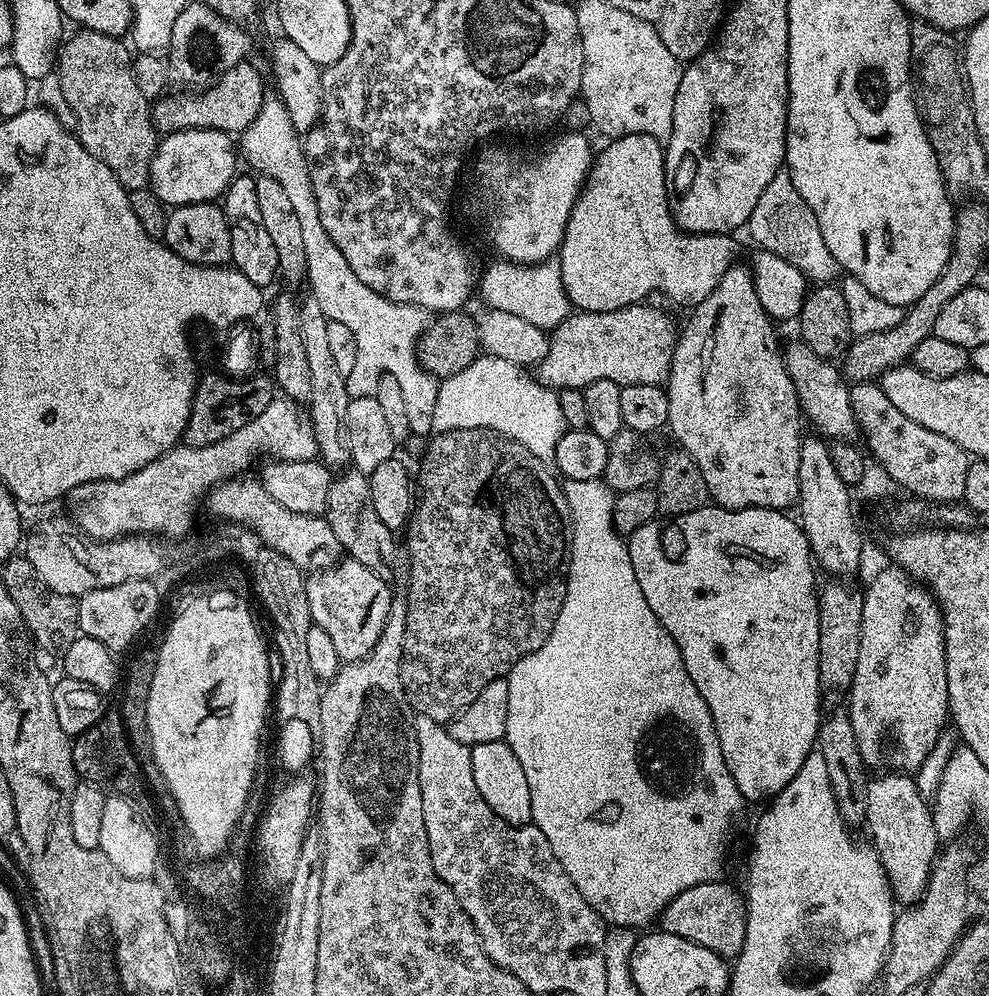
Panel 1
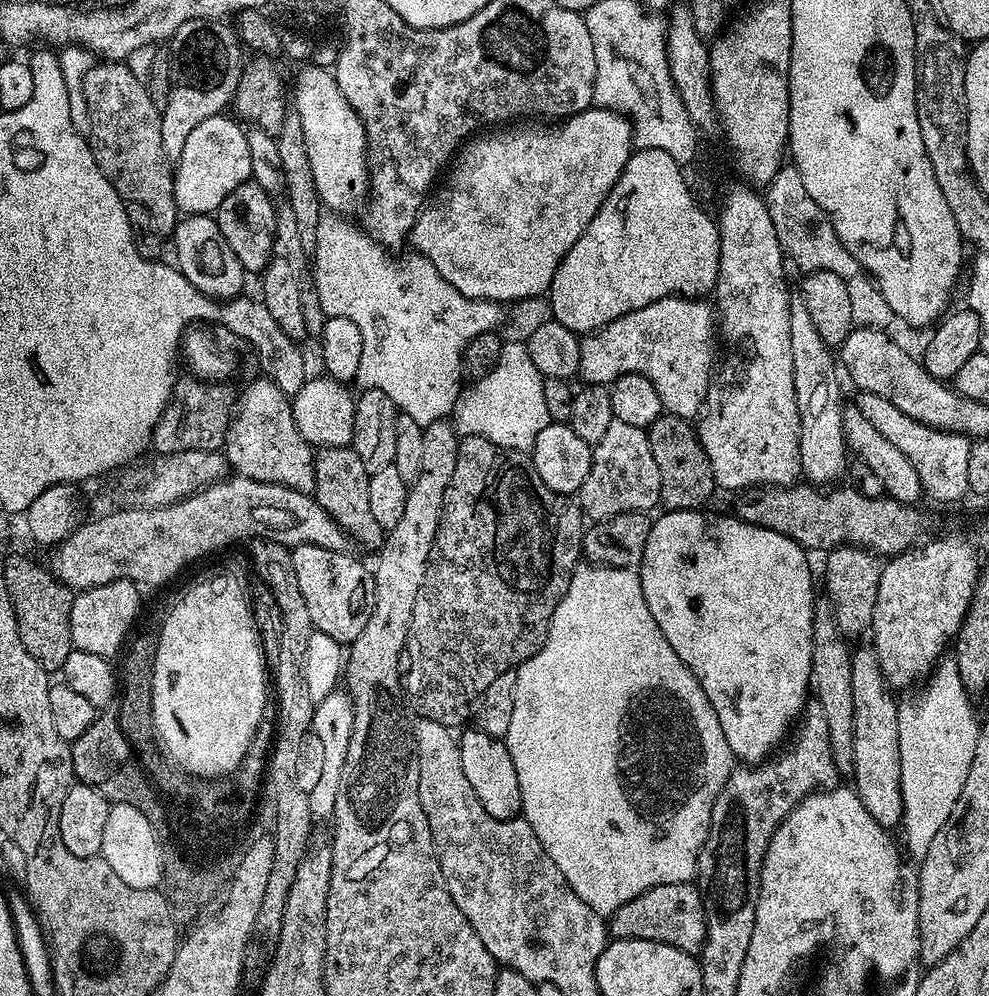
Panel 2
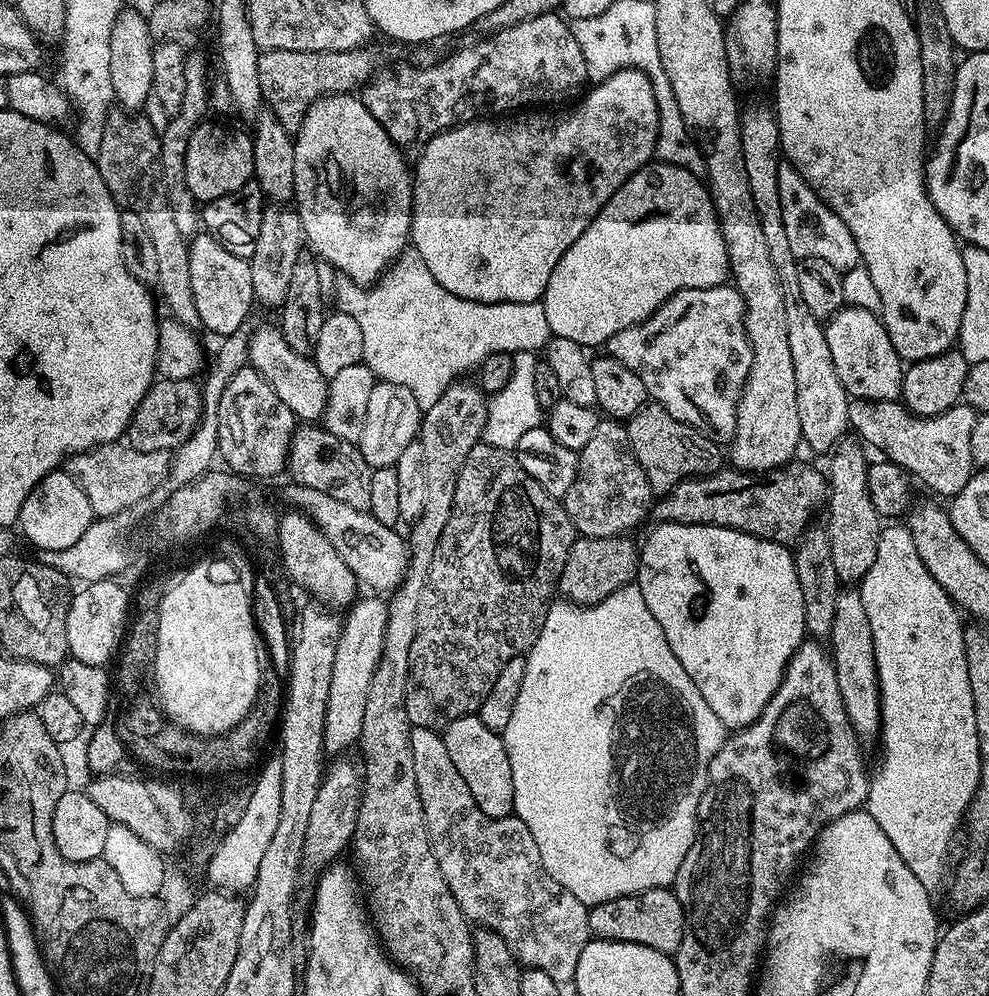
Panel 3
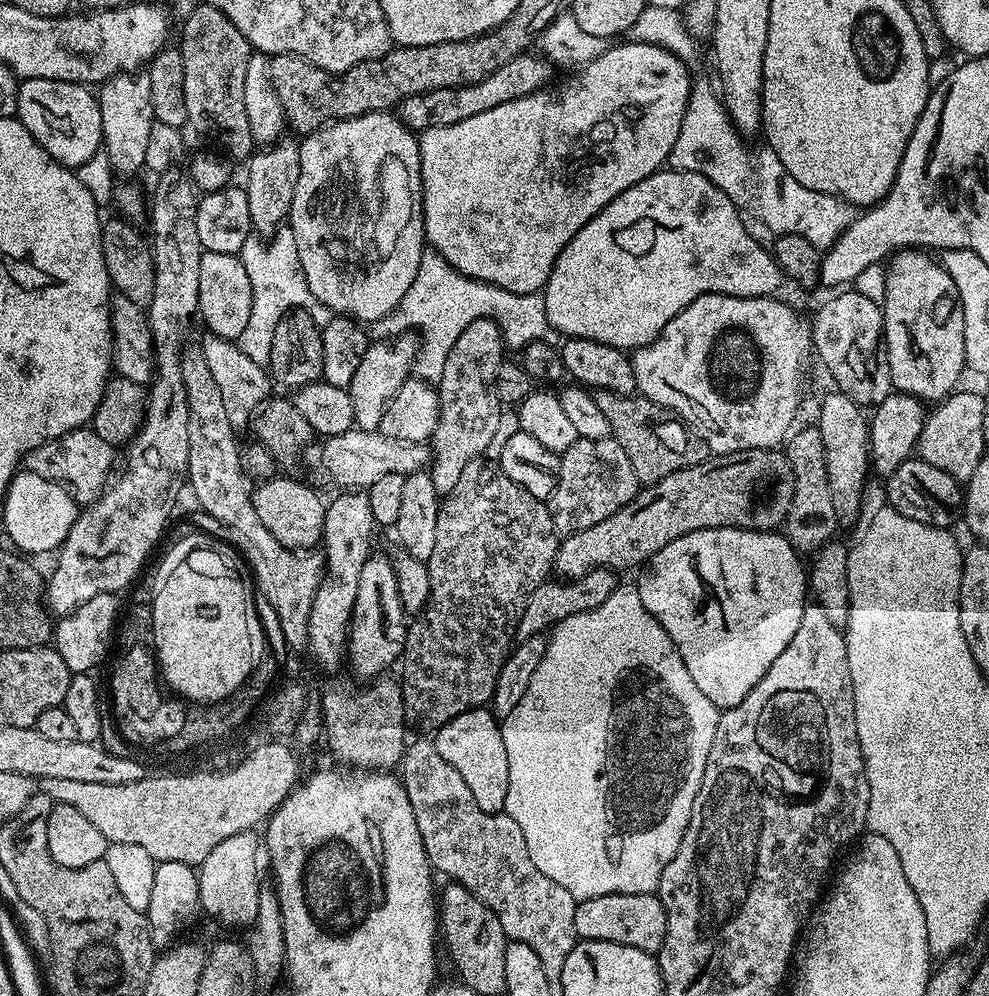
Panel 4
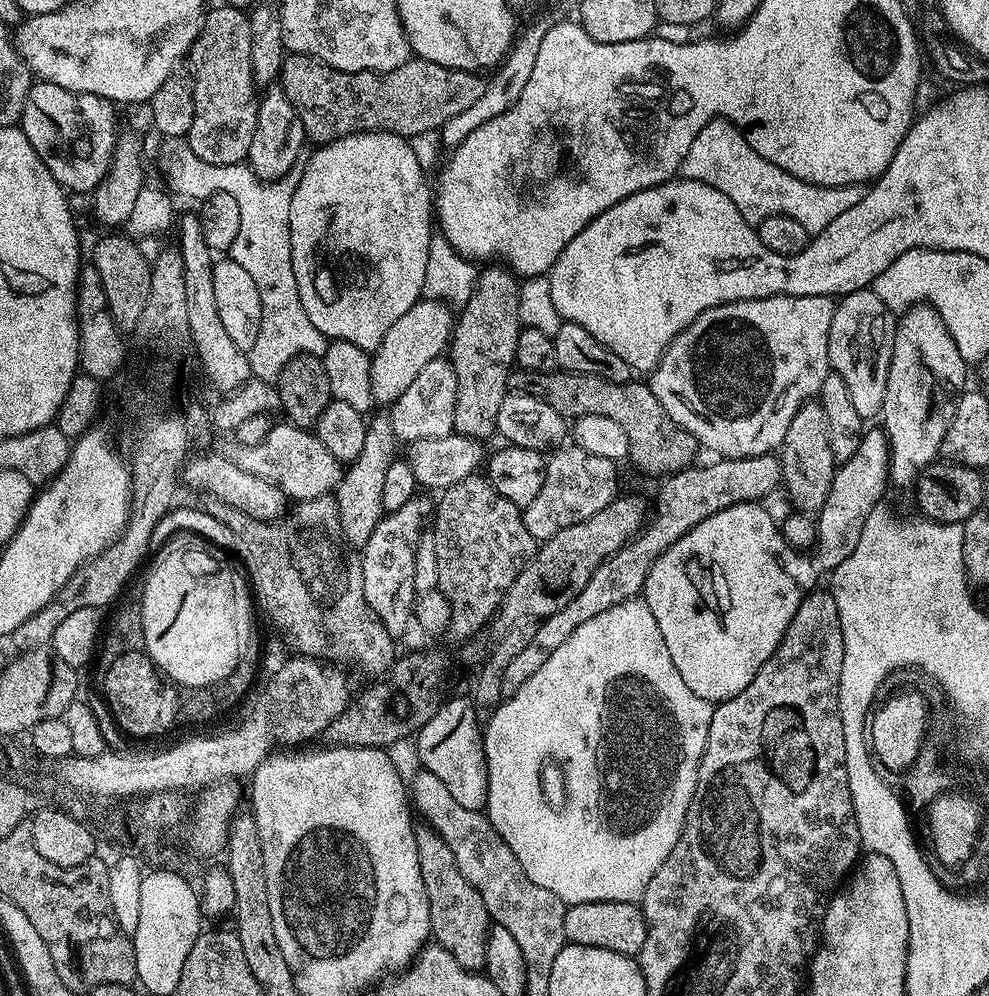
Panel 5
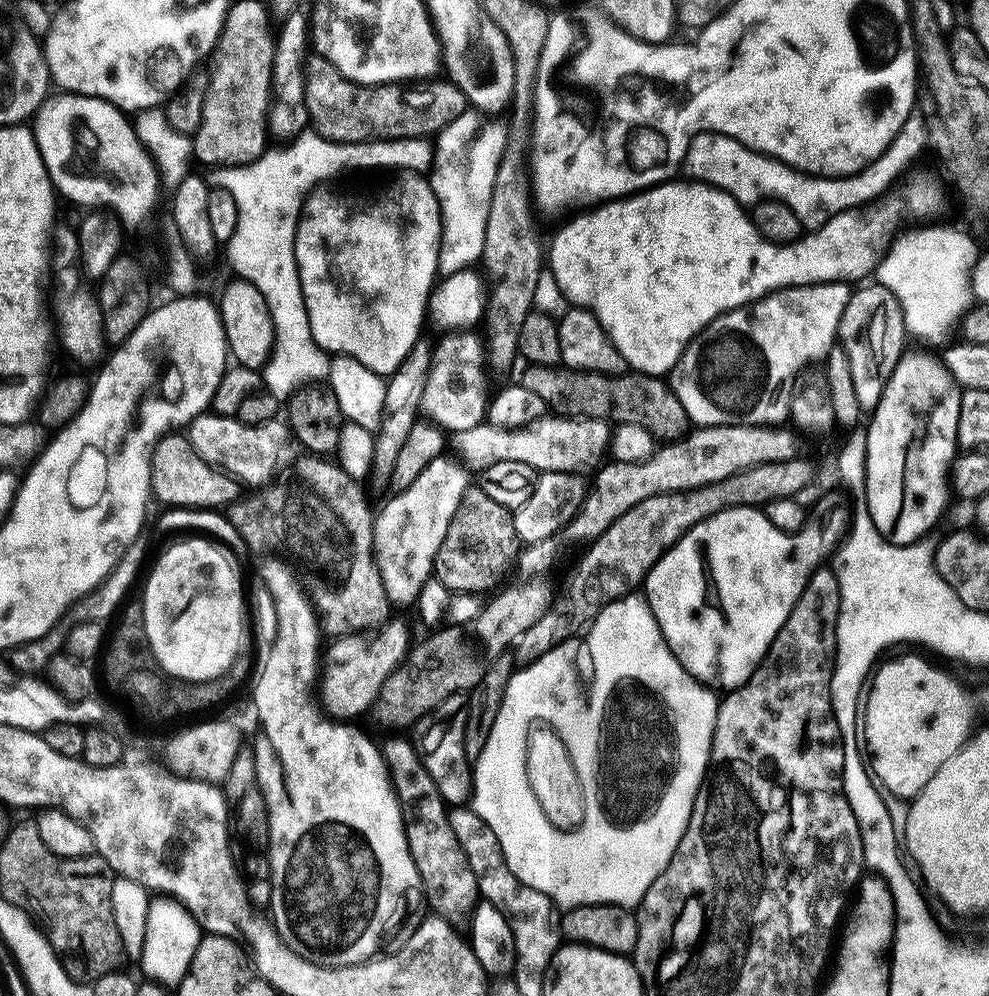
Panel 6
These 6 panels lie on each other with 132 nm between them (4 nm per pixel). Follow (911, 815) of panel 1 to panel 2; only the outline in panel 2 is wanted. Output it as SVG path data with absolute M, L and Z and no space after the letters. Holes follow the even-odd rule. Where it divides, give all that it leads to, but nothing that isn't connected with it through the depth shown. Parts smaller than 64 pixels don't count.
M871 646L856 648L852 653L850 670L851 693L854 694L854 791L870 810L870 818L883 828L895 829L903 821L904 803L900 785L900 751L898 750L897 697L892 697L890 685L884 679L876 651Z

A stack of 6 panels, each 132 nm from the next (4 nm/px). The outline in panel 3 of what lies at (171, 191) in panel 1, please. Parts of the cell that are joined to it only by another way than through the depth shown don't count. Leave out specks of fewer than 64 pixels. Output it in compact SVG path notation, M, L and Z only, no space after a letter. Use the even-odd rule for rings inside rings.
M201 122L196 125L186 149L186 184L197 202L222 198L253 179L254 150L247 131L232 133L220 124Z

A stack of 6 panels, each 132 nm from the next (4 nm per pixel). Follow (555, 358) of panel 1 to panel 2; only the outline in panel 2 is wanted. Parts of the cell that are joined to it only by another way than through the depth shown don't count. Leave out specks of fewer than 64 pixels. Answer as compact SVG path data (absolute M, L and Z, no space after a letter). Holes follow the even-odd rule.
M681 295L667 296L658 302L650 302L650 306L642 306L642 310L632 310L630 314L622 314L622 318L614 318L614 322L600 325L600 329L598 329L597 332L587 333L580 342L579 375L581 377L584 376L583 383L585 385L602 384L610 386L622 374L642 374L642 378L650 378L650 382L654 382L654 390L658 390L658 398L662 398L662 406L667 415L696 418L699 417L704 407L704 399L708 393L708 386L712 383L714 365L718 360L718 352L716 356L716 344L718 348L718 317L714 311L713 305L709 303L707 299Z

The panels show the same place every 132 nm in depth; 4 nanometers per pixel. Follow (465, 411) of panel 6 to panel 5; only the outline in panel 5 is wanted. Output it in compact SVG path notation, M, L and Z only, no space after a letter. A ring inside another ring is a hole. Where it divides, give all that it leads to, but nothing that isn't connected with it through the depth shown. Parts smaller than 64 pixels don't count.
M448 358L426 362L426 367L418 373L418 378L406 386L402 398L391 405L390 415L397 441L411 442L422 438L442 438L456 427L454 408L458 398L458 378L455 368Z

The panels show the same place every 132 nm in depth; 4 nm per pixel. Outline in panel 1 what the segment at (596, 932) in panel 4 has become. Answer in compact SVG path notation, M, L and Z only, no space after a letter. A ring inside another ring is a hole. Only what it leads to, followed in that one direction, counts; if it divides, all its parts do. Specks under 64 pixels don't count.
M714 879L690 886L690 890L682 890L664 907L658 917L658 924L663 931L678 934L678 938L686 938L686 942L706 946L706 950L714 950L725 958L735 958L744 948L748 906L737 889L735 892L730 885L720 883L719 879Z

